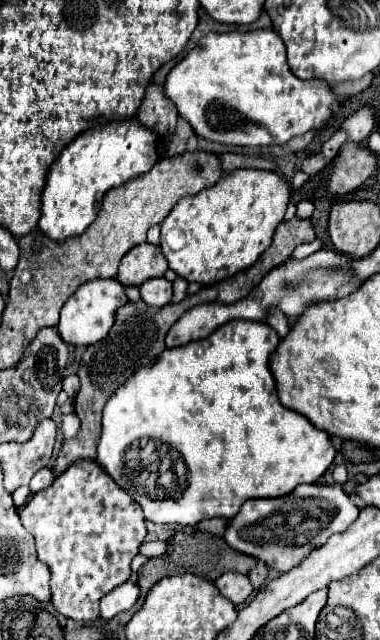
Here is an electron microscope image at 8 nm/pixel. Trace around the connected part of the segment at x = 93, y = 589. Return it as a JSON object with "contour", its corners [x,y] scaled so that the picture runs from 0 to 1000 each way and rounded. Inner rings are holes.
{"contour":[[[242,717],[200,720],[147,745],[121,767],[89,770],[58,792],[53,814],[95,845],[100,873],[132,889],[132,920],[147,955],[205,970],[263,967],[258,939],[342,902],[342,877],[358,870],[363,855],[384,839],[384,814],[368,789],[300,755],[263,723]]]}

